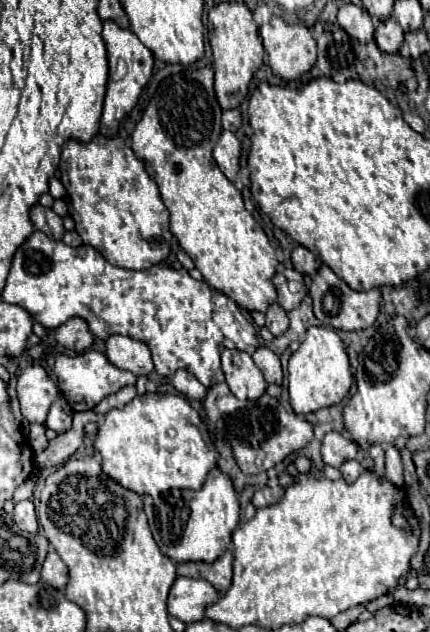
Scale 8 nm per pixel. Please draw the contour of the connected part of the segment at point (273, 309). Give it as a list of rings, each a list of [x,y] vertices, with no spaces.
[[[272,303],[268,307],[268,311],[266,311],[266,327],[272,331],[272,335],[282,335],[288,329],[286,311],[278,303]]]

